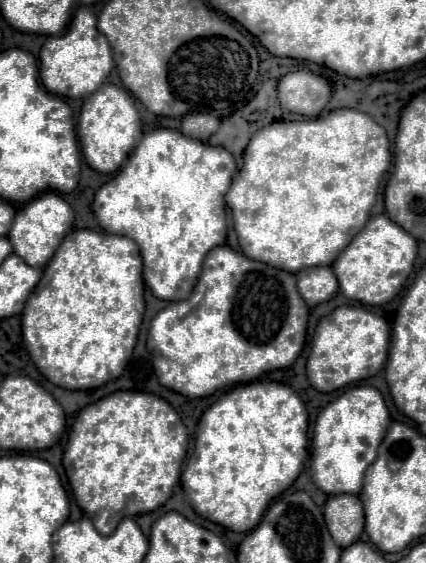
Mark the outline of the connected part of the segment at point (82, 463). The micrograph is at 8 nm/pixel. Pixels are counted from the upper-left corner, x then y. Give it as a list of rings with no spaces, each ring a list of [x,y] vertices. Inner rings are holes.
[[[116,391],[96,403],[86,405],[70,431],[64,451],[64,469],[74,491],[76,503],[102,535],[110,535],[124,517],[136,517],[162,507],[179,483],[186,457],[188,433],[172,405],[144,391]]]

